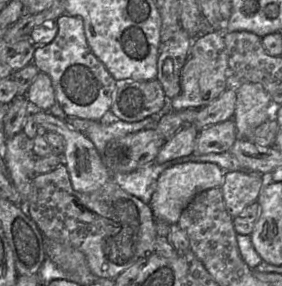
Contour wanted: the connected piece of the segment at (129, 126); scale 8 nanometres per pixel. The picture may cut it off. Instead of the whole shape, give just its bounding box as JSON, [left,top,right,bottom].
[85,109,159,158]

